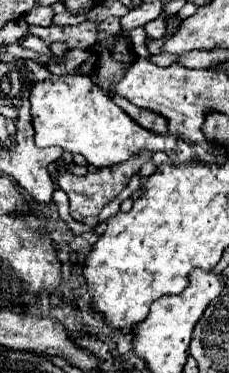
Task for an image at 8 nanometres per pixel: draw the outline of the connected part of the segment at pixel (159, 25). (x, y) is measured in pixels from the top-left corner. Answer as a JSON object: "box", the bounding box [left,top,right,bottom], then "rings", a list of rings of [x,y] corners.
{"box":[145,17,167,39],"rings":[[[163,17],[153,19],[153,21],[149,21],[149,23],[145,25],[145,33],[147,33],[149,37],[153,37],[153,39],[165,37],[165,31],[167,31],[167,25],[165,25],[165,19],[163,19]]]}

